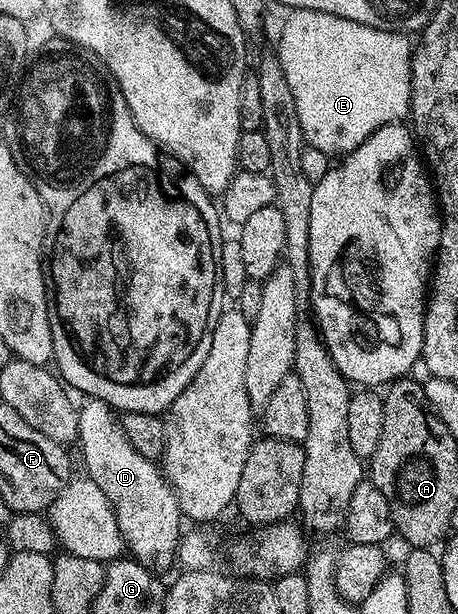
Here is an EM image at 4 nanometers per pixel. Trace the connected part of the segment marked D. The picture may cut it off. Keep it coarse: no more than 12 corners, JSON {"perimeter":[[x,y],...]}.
{"perimeter":[[80,406],[87,476],[121,538],[154,571],[175,565],[183,514],[158,462],[113,406]]}

